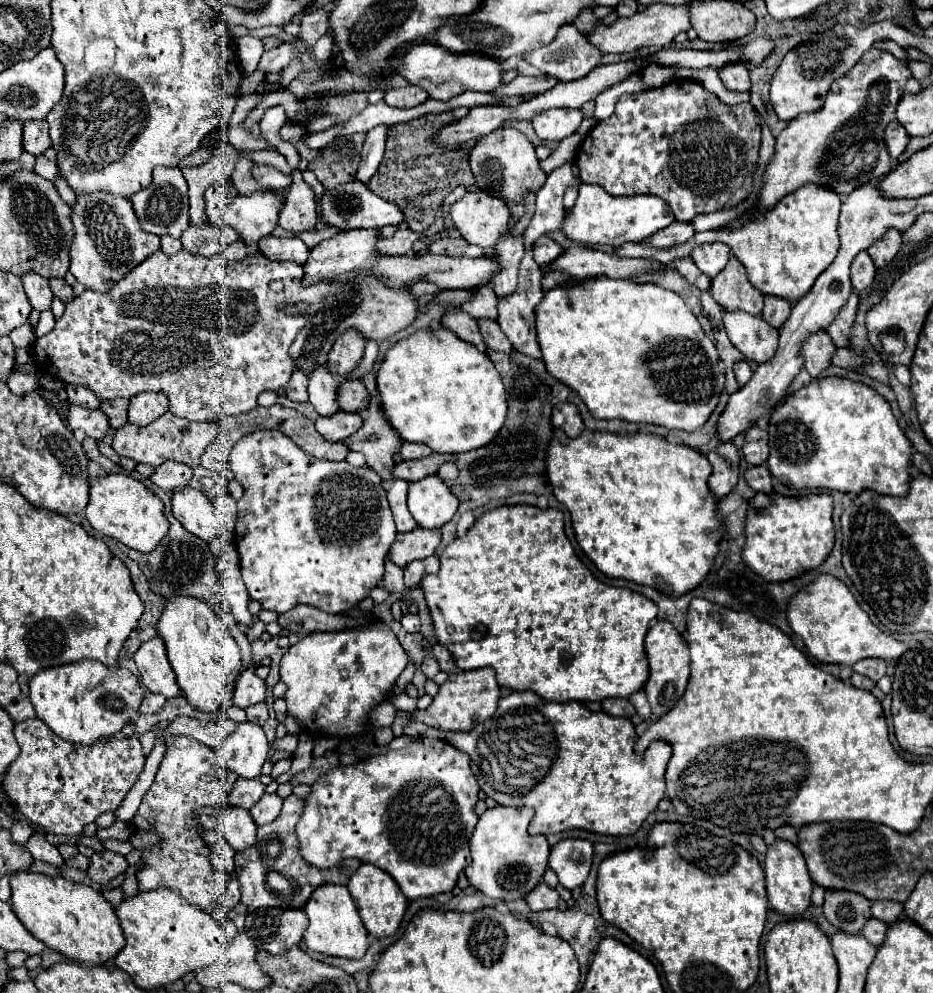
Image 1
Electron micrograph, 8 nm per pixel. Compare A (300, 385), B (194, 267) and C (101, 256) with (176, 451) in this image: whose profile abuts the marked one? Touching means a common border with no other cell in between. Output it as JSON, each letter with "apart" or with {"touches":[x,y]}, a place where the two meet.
{"A":"apart","B":{"touches":[193,420]},"C":"apart"}

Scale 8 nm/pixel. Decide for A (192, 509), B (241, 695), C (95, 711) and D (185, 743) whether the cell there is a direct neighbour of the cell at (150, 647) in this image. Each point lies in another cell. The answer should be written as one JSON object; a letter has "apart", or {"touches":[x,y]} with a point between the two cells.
{"A":"apart","B":"apart","C":{"touches":[141,683]},"D":"apart"}

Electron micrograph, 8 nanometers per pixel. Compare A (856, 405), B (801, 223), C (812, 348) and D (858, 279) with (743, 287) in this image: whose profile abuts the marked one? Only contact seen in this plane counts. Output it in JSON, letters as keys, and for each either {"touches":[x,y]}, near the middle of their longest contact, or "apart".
{"A":"apart","B":{"touches":[747,275]},"C":"apart","D":"apart"}

